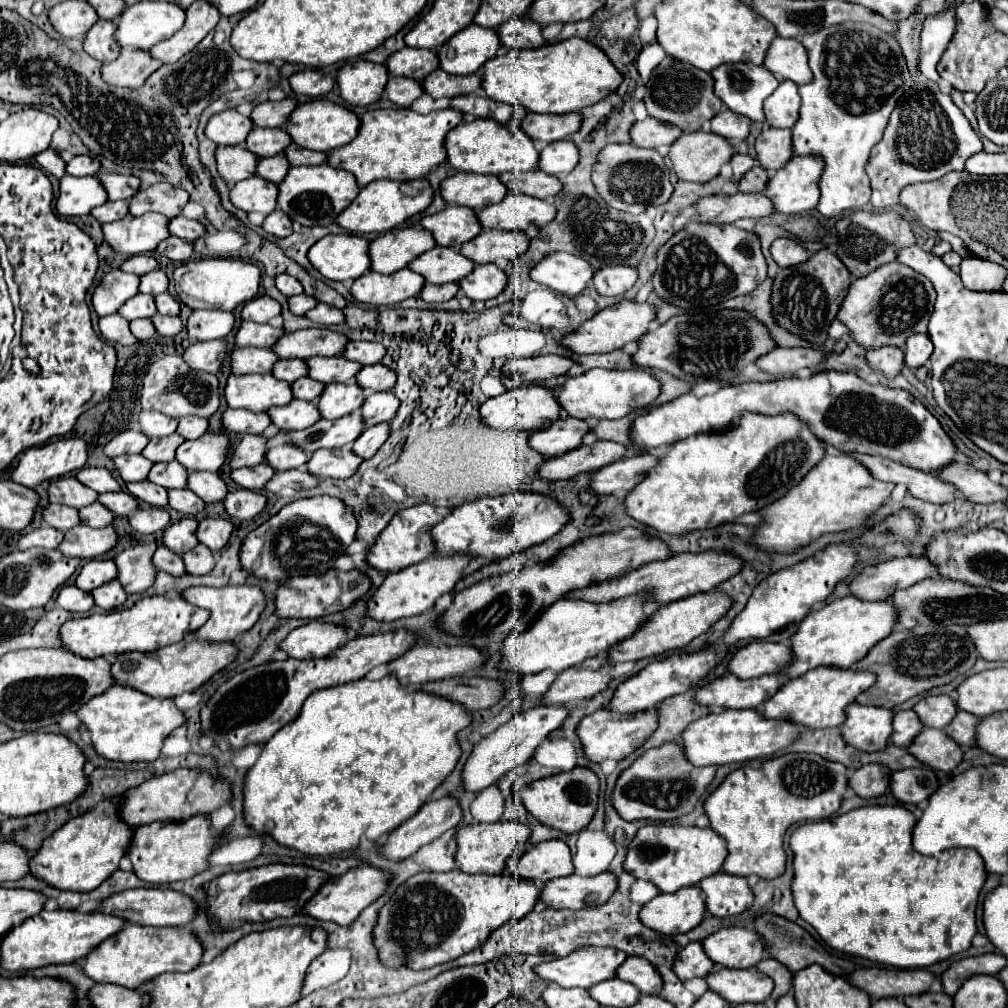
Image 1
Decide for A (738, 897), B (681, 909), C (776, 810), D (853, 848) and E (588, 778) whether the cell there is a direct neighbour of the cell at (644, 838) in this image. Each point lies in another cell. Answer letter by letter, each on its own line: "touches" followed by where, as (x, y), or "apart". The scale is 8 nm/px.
A: touches (709, 875)
B: touches (679, 889)
C: touches (725, 843)
D: apart
E: apart

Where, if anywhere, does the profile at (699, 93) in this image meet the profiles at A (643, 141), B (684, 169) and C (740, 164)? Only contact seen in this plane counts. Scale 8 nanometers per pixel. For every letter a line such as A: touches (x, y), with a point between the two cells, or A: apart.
A: touches (666, 122)
B: touches (692, 131)
C: apart

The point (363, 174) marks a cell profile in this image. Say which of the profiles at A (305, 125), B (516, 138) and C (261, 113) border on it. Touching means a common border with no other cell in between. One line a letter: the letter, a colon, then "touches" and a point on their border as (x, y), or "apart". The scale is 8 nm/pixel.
A: touches (351, 140)
B: touches (447, 134)
C: apart

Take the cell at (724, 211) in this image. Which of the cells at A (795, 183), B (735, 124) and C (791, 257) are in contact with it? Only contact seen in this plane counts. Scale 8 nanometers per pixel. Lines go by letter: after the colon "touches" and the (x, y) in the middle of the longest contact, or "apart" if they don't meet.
A: touches (770, 200)
B: apart
C: apart

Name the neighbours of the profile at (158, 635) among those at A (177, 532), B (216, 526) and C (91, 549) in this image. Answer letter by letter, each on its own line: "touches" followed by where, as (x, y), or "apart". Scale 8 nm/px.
A: apart
B: apart
C: apart

